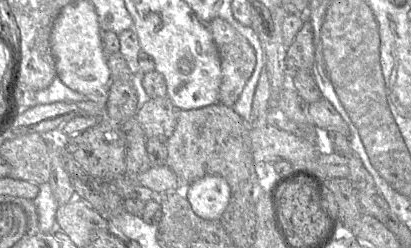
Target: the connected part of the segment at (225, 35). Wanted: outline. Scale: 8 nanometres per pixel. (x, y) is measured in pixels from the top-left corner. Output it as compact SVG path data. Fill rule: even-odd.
M214 18L207 22L217 46L222 79L219 90L221 104L233 107L242 93L256 65L253 47L227 21Z

